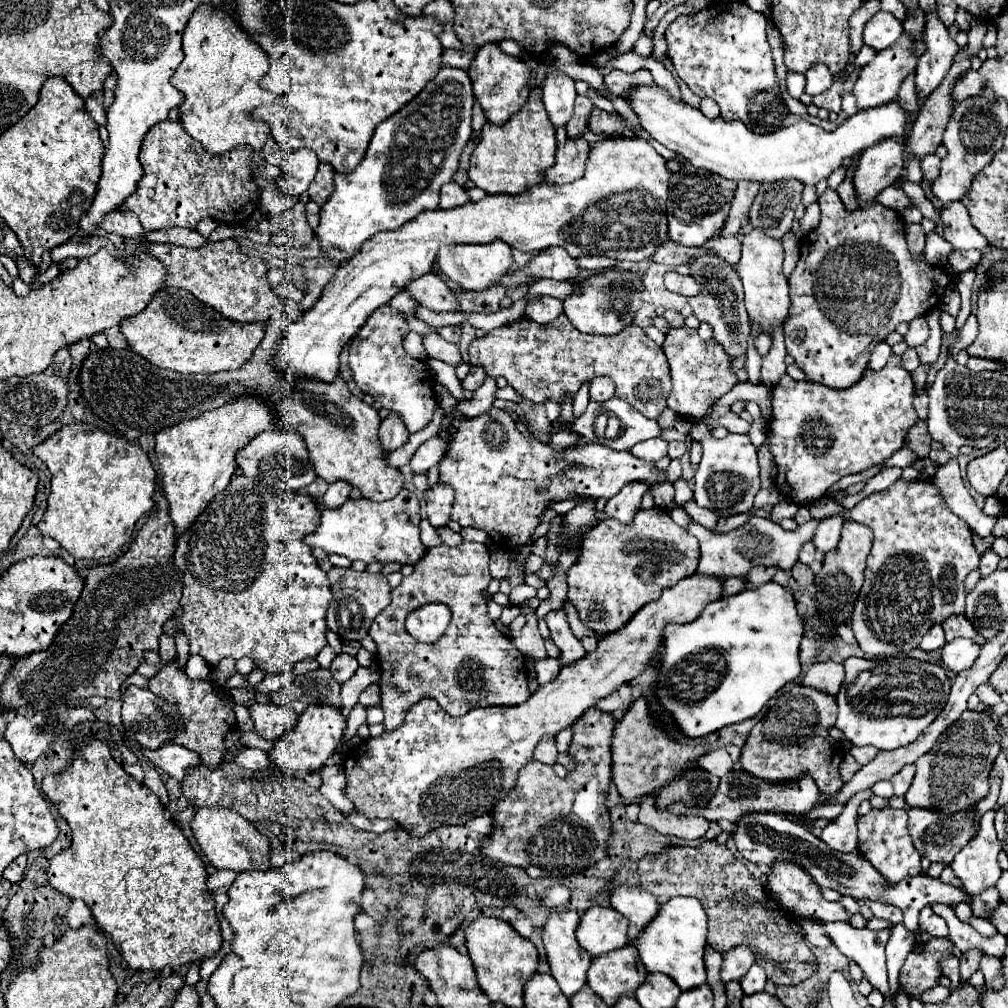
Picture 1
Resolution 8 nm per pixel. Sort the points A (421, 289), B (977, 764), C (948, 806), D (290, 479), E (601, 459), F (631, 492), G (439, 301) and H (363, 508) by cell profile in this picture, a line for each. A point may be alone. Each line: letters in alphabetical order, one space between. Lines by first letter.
A G
B C
D
E
F
H

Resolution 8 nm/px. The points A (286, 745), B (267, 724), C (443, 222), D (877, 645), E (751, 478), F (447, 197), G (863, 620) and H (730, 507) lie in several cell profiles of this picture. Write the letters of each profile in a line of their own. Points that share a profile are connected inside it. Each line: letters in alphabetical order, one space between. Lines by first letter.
A
B
C
D G
E H
F

